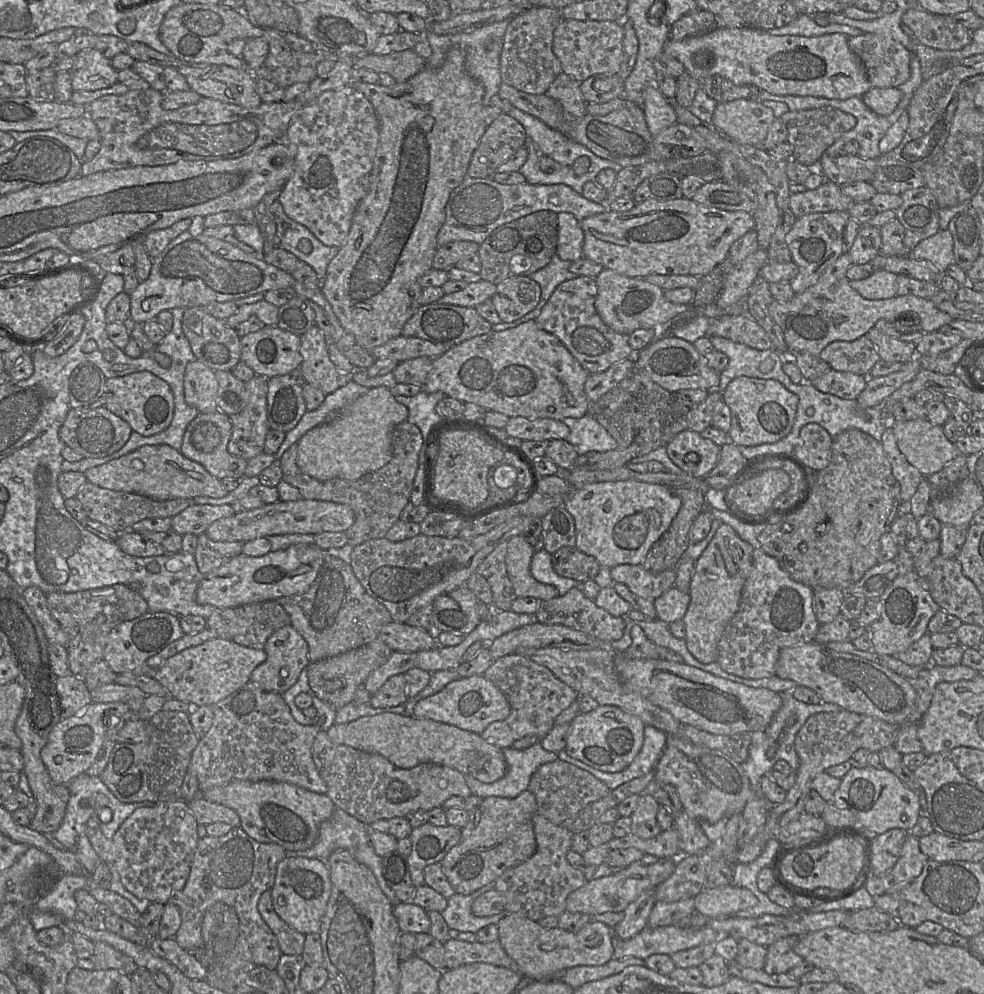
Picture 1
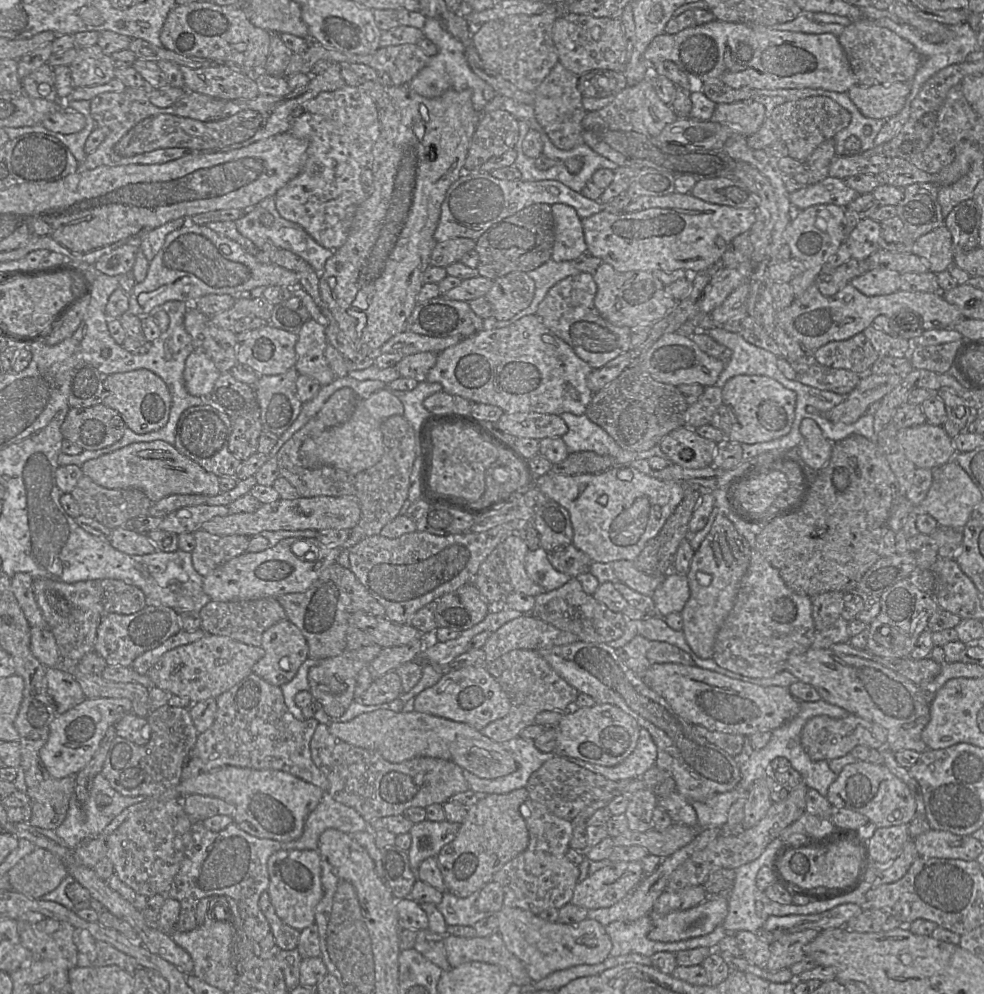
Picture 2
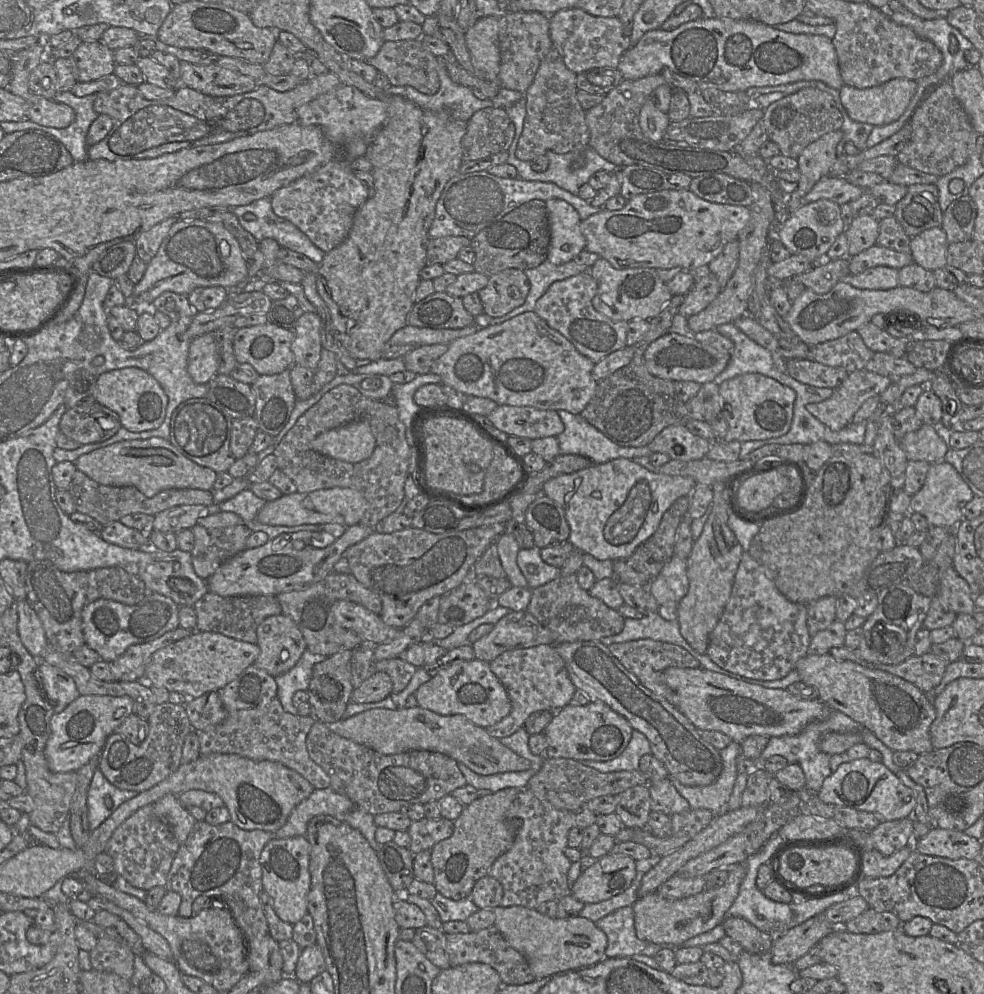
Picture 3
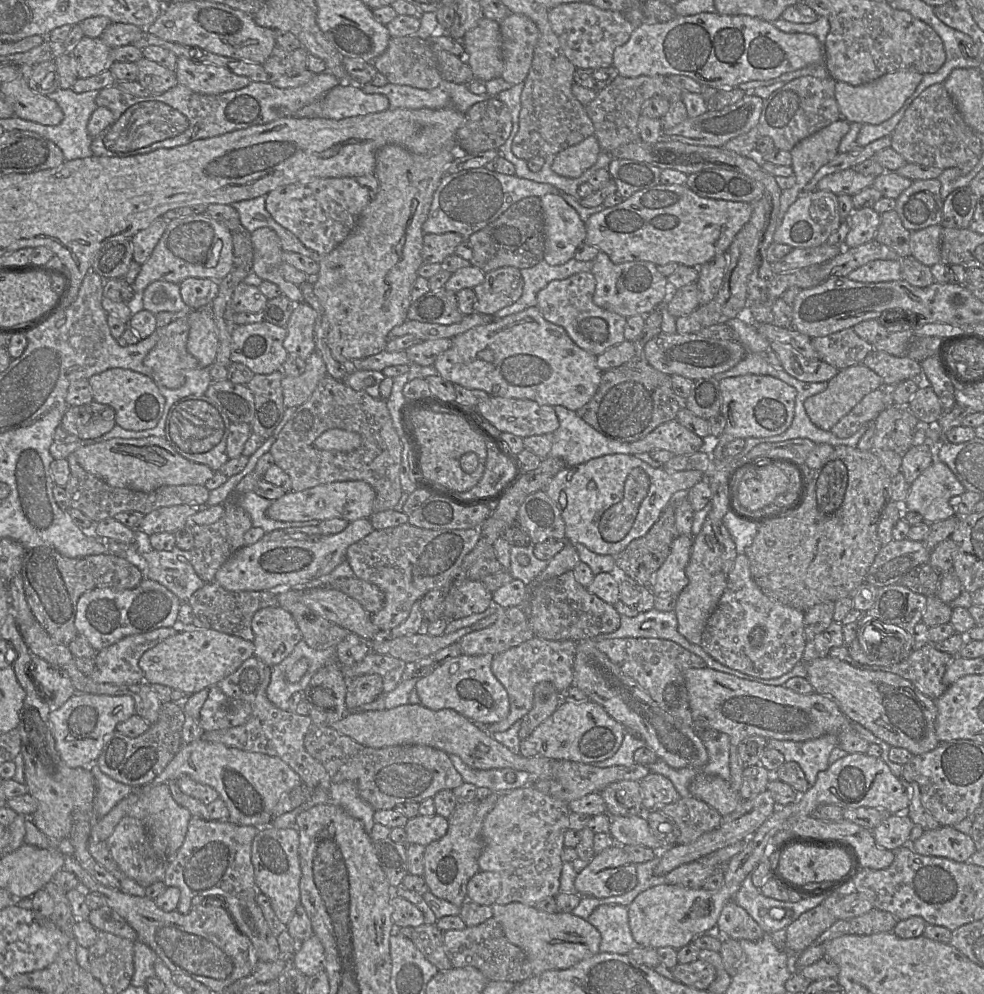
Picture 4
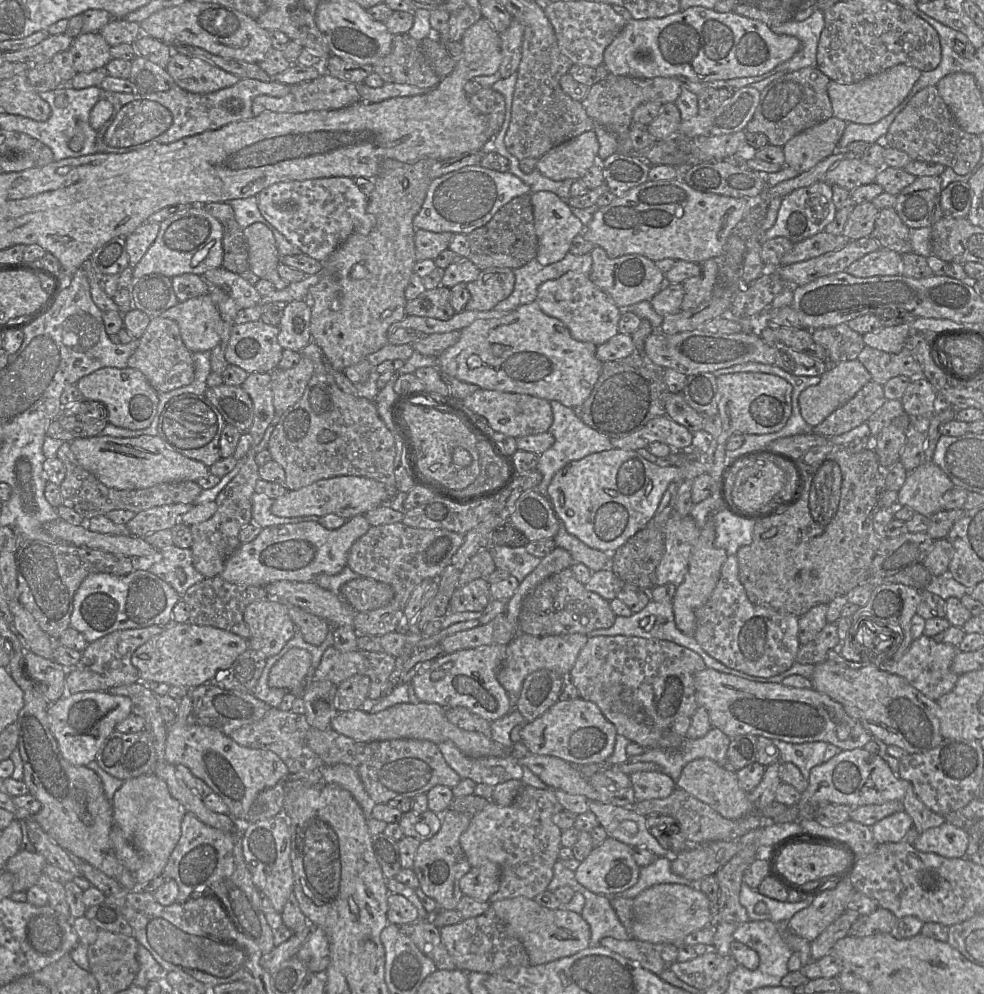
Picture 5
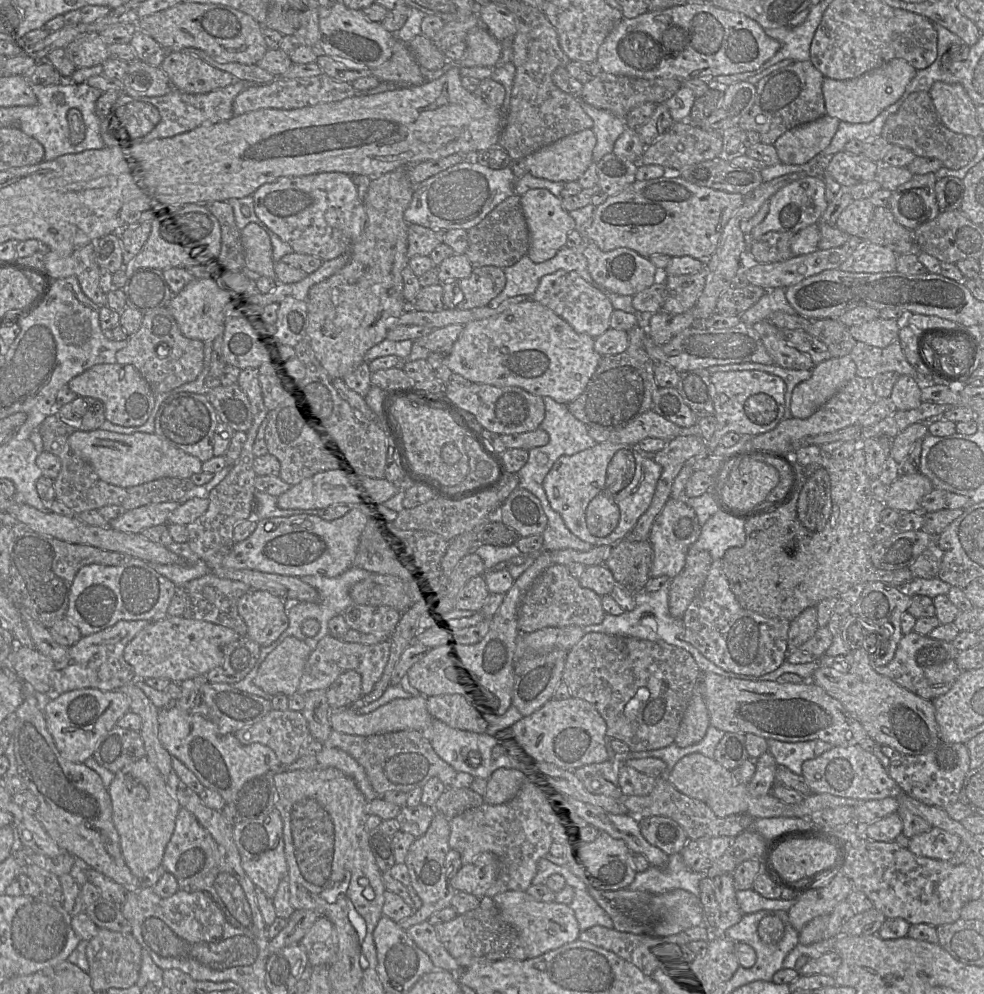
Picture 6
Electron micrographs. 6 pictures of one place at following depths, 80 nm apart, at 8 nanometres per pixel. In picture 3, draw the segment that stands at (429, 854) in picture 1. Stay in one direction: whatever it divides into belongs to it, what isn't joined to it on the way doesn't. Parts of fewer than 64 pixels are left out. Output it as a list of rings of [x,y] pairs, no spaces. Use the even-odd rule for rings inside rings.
[[[424,817],[412,821],[407,831],[410,835],[408,849],[414,856],[423,850],[431,850],[436,843],[449,838],[454,831],[454,821],[443,817],[436,819]]]

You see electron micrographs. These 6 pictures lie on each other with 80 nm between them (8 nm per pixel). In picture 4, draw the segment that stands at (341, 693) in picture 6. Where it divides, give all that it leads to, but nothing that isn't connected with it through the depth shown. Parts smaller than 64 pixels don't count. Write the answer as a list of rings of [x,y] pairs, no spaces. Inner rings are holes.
[[[365,674],[348,680],[345,696],[347,710],[371,703],[383,692],[383,681],[378,674]]]

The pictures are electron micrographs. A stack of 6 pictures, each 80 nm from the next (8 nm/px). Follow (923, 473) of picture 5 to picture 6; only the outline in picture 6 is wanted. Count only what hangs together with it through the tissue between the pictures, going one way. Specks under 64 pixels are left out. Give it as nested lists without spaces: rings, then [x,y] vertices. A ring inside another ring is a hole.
[[[920,472],[901,474],[889,485],[885,505],[900,512],[922,511],[922,498],[934,489],[930,479]]]

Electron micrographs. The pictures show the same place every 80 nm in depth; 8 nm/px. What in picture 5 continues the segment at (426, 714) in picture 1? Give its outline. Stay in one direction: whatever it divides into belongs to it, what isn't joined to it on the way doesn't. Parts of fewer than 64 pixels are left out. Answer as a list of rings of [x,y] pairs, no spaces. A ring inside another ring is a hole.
[[[490,644],[443,654],[415,675],[410,683],[421,702],[444,708],[463,707],[492,722],[512,709],[506,690],[497,680],[497,672],[506,658],[507,646]]]

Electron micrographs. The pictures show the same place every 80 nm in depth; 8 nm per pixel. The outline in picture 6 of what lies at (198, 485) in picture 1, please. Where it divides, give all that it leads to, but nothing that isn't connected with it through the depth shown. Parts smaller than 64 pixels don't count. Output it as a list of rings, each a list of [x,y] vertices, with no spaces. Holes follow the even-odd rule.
[[[102,429],[75,430],[67,437],[71,450],[87,462],[98,477],[114,486],[133,487],[160,478],[188,478],[202,472],[202,461],[176,448],[155,433],[129,435]]]

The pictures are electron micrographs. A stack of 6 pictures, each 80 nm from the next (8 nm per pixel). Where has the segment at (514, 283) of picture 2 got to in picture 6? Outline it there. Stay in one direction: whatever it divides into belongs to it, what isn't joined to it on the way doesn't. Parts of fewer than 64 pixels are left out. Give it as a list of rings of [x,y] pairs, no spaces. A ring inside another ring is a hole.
[[[496,266],[475,267],[471,275],[458,280],[462,299],[457,309],[471,309],[488,306],[489,302],[502,292],[506,284],[504,269]]]

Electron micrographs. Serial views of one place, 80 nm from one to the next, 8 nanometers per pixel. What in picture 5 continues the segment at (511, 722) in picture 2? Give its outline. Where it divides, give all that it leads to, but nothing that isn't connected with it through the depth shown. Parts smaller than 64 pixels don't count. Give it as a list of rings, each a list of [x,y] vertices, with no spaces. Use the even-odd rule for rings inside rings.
[[[518,633],[508,644],[506,658],[497,672],[497,680],[506,690],[511,701],[511,708],[516,708],[523,681],[531,672],[546,669],[567,678],[587,640],[588,635],[581,633],[554,636]]]

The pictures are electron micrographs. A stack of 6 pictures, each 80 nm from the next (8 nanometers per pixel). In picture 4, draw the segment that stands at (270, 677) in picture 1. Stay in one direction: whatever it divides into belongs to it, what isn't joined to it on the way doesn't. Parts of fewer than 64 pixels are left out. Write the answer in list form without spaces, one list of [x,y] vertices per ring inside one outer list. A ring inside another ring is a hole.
[[[280,606],[258,610],[251,626],[254,656],[270,668],[288,657],[303,639],[292,615]]]

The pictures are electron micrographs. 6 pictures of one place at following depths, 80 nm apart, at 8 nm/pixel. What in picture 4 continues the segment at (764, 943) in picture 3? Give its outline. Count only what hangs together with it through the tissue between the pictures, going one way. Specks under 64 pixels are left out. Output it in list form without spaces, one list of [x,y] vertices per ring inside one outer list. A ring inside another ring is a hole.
[[[730,900],[724,905],[716,927],[722,937],[736,940],[756,941],[765,934],[746,910],[737,905],[734,900]]]

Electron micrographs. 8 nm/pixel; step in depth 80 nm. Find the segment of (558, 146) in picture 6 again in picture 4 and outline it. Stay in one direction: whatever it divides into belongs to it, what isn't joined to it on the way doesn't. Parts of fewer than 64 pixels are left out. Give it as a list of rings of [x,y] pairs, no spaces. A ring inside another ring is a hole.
[[[591,135],[554,155],[551,168],[559,176],[578,178],[596,163],[600,151],[597,138]]]

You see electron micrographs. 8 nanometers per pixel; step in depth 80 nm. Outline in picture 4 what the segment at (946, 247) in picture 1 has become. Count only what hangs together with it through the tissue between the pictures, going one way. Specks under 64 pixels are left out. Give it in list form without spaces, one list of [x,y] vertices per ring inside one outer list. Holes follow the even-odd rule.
[[[937,224],[921,230],[910,231],[911,255],[928,267],[941,262],[941,230],[942,226]]]

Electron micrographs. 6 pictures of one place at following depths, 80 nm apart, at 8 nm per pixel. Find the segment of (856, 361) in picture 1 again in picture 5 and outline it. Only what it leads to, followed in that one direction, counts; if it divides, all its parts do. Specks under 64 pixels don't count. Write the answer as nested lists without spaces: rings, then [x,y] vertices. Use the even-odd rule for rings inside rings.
[[[847,323],[810,331],[814,341],[825,349],[829,364],[856,360],[866,346],[862,335],[853,331]]]

